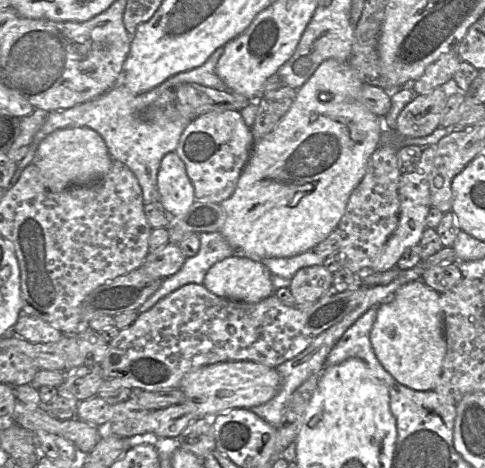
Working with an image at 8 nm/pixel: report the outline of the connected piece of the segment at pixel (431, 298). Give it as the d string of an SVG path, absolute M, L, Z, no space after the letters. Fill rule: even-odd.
M416 280L402 285L389 302L377 307L370 332L373 351L383 368L398 383L412 390L434 390L441 377L446 340L439 296L440 293Z

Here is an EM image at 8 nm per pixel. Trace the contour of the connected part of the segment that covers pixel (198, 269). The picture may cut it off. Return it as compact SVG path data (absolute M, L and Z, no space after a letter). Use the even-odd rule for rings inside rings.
M205 232L198 236L198 253L186 258L177 273L163 280L159 289L138 308L139 314L150 310L158 301L184 285L202 284L206 273L215 263L234 255L233 249L220 232Z

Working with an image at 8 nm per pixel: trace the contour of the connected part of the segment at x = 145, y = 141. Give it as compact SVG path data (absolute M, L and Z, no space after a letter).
M224 47L217 48L208 60L201 66L180 72L168 78L157 87L142 94L132 93L125 85L119 83L108 92L75 105L65 110L51 111L40 130L35 134L30 147L39 146L40 142L52 132L70 127L87 127L101 135L113 160L123 162L136 176L142 189L144 203L151 203L152 192L157 188L157 176L163 157L169 152L175 152L182 132L190 123L174 106L174 90L180 84L197 83L219 91L227 89L216 73L217 63L224 52Z

